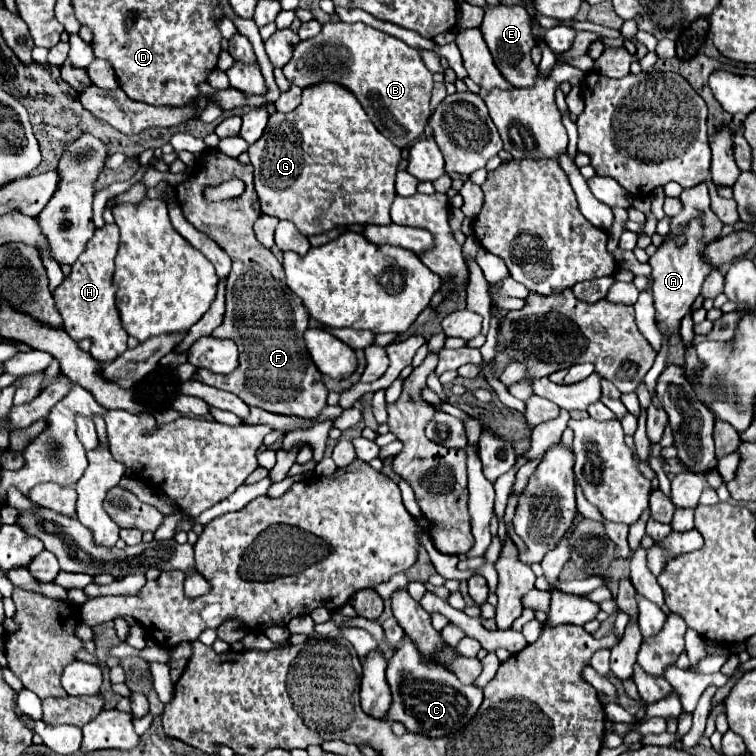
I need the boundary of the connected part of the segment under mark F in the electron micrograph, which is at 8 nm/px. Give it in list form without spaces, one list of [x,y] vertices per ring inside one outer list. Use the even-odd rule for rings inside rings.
[[[216,148],[206,150],[198,160],[196,172],[178,184],[174,194],[188,222],[218,242],[218,246],[224,248],[232,258],[232,272],[226,284],[224,322],[212,332],[212,336],[230,338],[236,342],[240,350],[240,366],[228,376],[202,368],[194,380],[228,390],[240,396],[246,404],[268,412],[318,418],[328,406],[328,388],[324,386],[322,374],[312,364],[312,358],[304,348],[302,334],[308,326],[308,310],[302,306],[302,300],[286,286],[282,262],[278,262],[276,256],[254,236],[252,224],[260,216],[260,206],[252,184],[252,164],[242,164],[238,158],[230,158]],[[232,178],[240,178],[246,184],[242,196],[220,202],[204,200],[202,190],[206,186],[218,186]]]

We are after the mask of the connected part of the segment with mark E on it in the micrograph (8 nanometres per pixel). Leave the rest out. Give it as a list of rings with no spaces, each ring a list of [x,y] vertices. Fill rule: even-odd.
[[[504,4],[490,6],[484,10],[484,20],[480,30],[504,78],[516,88],[534,86],[538,78],[538,68],[530,58],[530,50],[534,48],[534,36],[532,36],[532,18],[528,10],[524,6],[504,6]]]

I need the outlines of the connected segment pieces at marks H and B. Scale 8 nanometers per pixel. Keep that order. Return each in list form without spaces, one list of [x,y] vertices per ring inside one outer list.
[[[106,224],[96,228],[94,236],[88,240],[86,250],[72,264],[70,276],[64,276],[64,282],[54,290],[54,304],[64,320],[66,332],[76,338],[90,338],[90,354],[96,360],[112,362],[126,350],[128,334],[122,328],[118,310],[116,310],[116,284],[114,284],[114,256],[118,250],[120,230],[116,224]]]
[[[328,22],[320,36],[304,40],[296,46],[292,60],[282,68],[286,80],[300,88],[318,82],[338,82],[356,94],[374,126],[400,150],[416,142],[426,128],[430,116],[432,72],[424,66],[418,50],[402,40],[370,28],[362,22]]]

